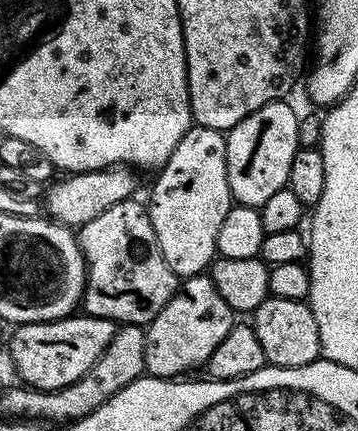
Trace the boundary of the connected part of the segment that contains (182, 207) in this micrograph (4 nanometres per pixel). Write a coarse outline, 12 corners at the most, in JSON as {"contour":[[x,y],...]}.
{"contour":[[195,124],[149,211],[175,276],[204,275],[233,207],[226,135]]}

